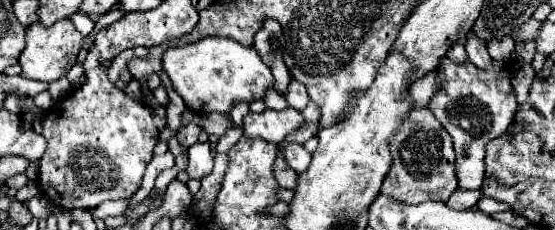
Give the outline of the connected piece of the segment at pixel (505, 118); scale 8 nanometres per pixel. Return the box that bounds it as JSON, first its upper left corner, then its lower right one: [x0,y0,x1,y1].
[429,58,517,190]

